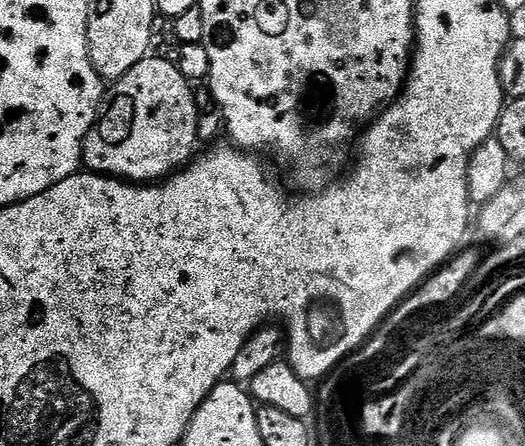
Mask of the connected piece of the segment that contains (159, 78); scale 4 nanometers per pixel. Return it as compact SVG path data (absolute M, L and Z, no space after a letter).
M149 57L107 88L100 114L84 142L82 163L89 172L97 175L111 175L113 179L147 185L163 181L187 167L197 154L196 138L199 135L200 111L196 108L196 95L187 77L170 60Z

